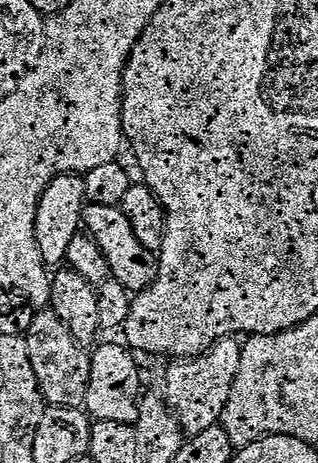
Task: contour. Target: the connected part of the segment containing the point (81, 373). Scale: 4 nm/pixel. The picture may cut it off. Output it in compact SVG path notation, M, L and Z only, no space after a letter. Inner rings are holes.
M46 307L35 312L32 327L28 327L24 340L28 347L32 371L36 371L43 402L59 409L82 409L86 403L90 378L90 353L82 350L85 348L72 336L68 327L64 327L53 309Z

